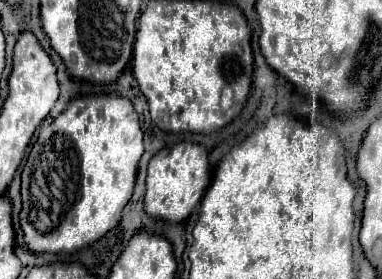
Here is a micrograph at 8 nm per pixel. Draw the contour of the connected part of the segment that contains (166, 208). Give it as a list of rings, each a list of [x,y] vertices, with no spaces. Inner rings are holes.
[[[178,142],[170,148],[162,148],[148,164],[144,210],[154,218],[182,222],[192,214],[194,206],[204,196],[208,182],[210,182],[210,162],[202,144]]]

